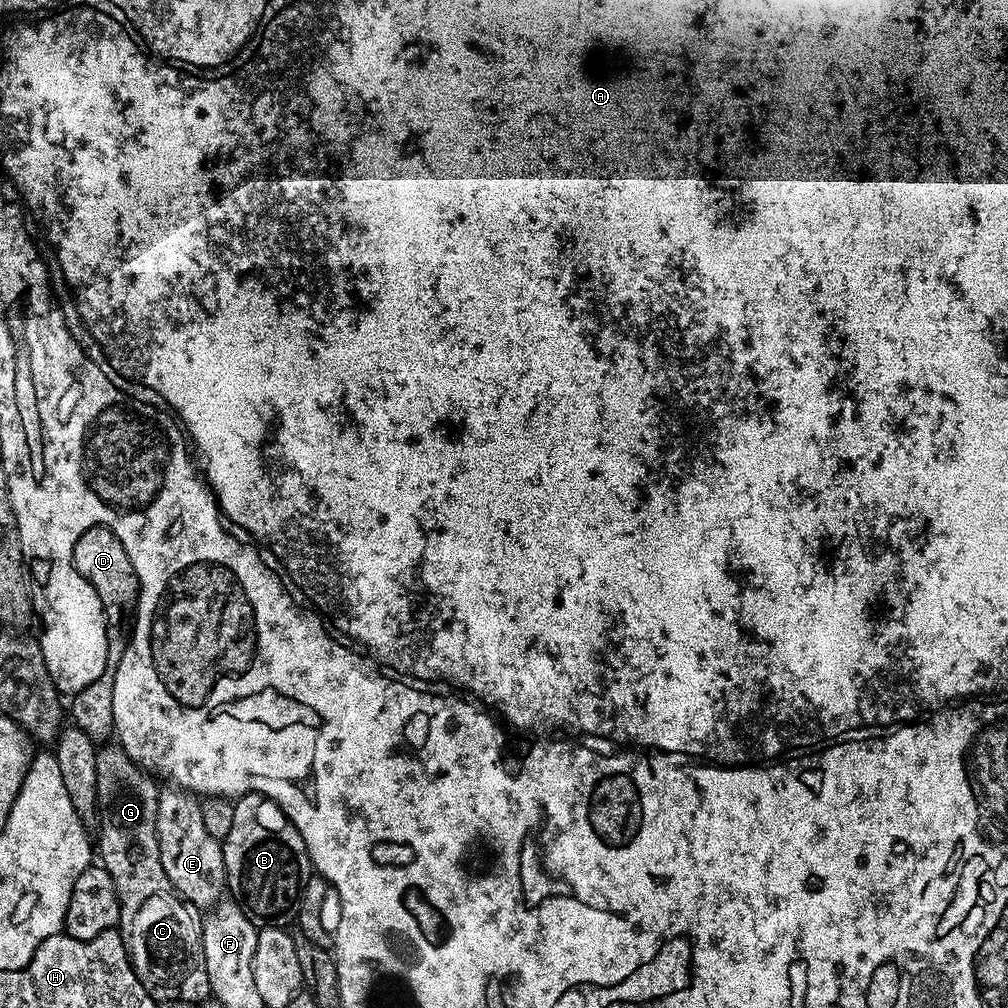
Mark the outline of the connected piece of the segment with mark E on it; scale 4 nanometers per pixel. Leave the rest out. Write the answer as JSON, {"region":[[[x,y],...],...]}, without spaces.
{"region":[[[175,786],[165,787],[158,798],[158,849],[161,851],[162,869],[166,870],[171,887],[183,899],[189,901],[199,910],[211,910],[226,892],[226,877],[224,874],[224,849],[221,841],[215,840],[206,830],[202,822],[200,800],[191,792],[185,792]]]}

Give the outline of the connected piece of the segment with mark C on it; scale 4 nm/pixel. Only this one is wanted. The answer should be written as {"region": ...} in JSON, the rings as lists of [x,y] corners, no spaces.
{"region":[[[171,891],[154,894],[143,902],[135,915],[134,930],[126,940],[132,968],[142,986],[153,1001],[181,1000],[184,1004],[196,1004],[209,999],[206,954],[204,953],[204,929],[196,932],[192,916],[180,908],[182,899]]]}

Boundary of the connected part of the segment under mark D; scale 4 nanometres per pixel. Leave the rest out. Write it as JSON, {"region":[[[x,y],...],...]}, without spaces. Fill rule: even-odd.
{"region":[[[107,526],[86,530],[86,534],[78,538],[74,546],[74,566],[78,574],[82,574],[82,578],[86,578],[90,586],[94,586],[104,607],[104,617],[108,623],[108,653],[106,670],[102,670],[102,678],[90,682],[86,690],[77,692],[71,697],[71,723],[84,731],[91,740],[104,742],[114,732],[114,678],[122,662],[122,654],[128,645],[130,625],[133,623],[136,610],[136,598],[140,595],[140,583],[134,574],[134,562],[130,562],[130,554],[126,554],[126,546],[122,546],[122,542]]]}

